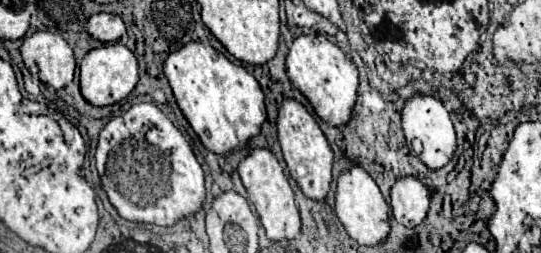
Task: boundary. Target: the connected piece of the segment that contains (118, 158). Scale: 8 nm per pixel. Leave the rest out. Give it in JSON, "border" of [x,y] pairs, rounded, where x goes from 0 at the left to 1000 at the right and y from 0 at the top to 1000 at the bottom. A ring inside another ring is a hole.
{"border":[[[246,411],[224,458],[205,466],[187,530],[176,601],[179,680],[187,696],[187,727],[201,775],[201,798],[213,814],[224,862],[290,893],[316,893],[335,862],[349,862],[364,830],[372,830],[379,798],[379,719],[375,664],[364,640],[349,561],[338,530],[316,490],[316,474],[287,419],[287,411]]]}

